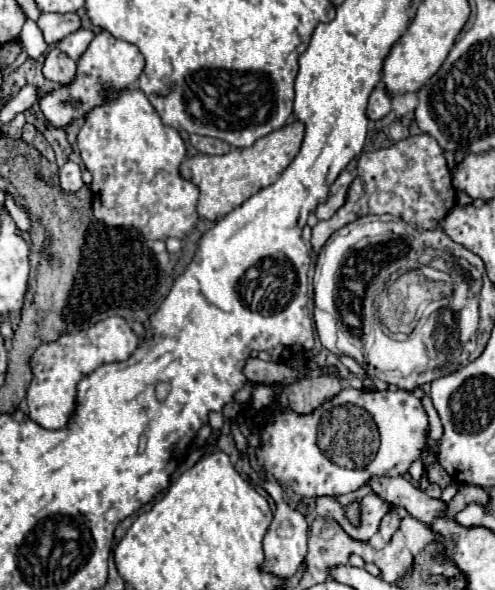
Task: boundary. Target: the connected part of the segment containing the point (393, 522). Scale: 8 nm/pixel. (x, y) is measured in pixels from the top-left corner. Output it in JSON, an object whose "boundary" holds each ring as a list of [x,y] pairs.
{"boundary":[[[390,509],[390,511],[384,515],[384,519],[382,519],[382,523],[380,523],[380,535],[384,537],[384,541],[390,541],[392,535],[398,531],[400,519],[402,519],[402,517],[400,517],[394,509]]]}

